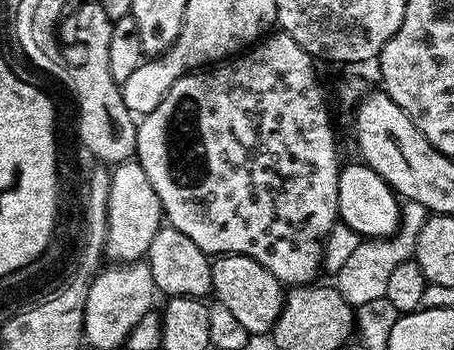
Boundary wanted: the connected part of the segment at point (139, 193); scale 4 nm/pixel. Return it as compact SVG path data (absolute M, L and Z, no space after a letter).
M135 161L115 164L110 171L108 236L104 238L104 249L107 258L117 264L135 263L143 260L150 249L150 241L154 241L154 233L160 231L164 222L164 210L158 201L158 193L154 193L154 185L150 185L150 177L146 177L146 169L142 169L142 165Z

